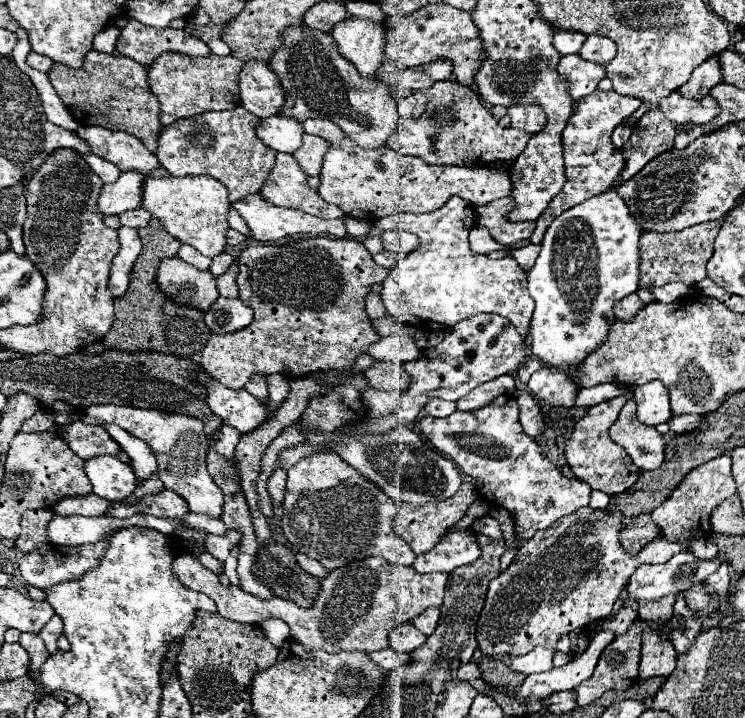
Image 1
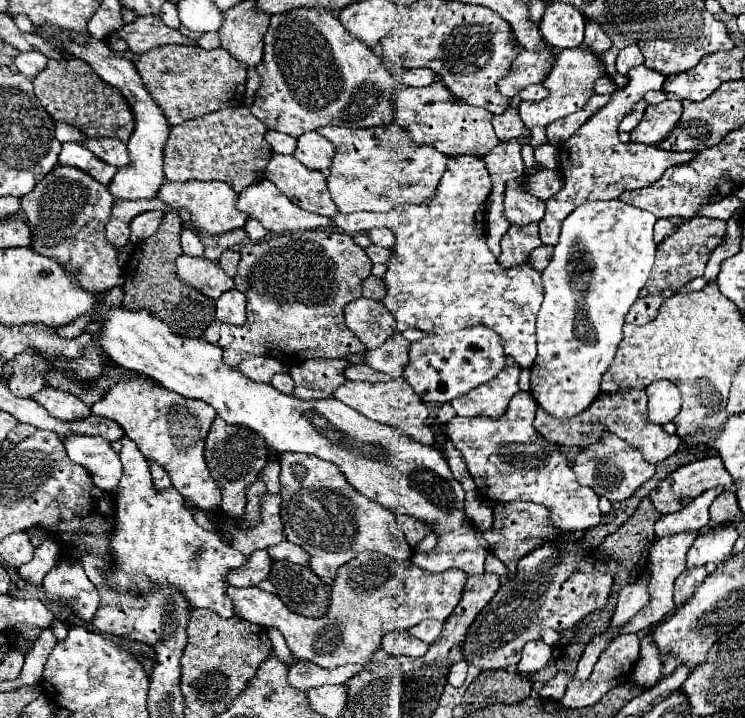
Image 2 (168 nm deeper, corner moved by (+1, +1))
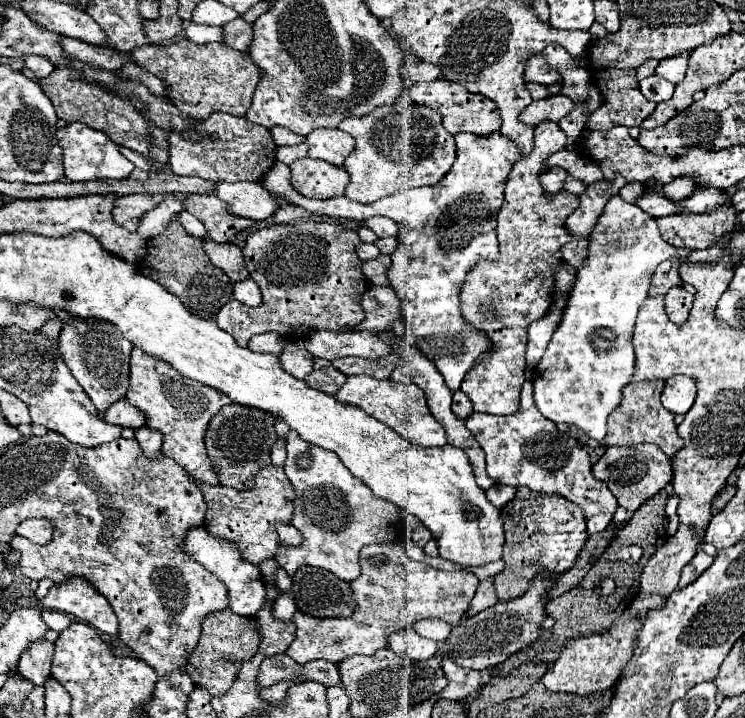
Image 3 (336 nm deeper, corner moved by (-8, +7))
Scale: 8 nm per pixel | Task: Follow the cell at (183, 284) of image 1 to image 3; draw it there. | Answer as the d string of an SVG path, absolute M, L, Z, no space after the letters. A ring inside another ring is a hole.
M206 240L202 244L202 250L206 252L206 256L210 258L210 262L228 274L228 278L232 282L242 282L248 278L248 270L244 266L244 256L242 256L242 250L228 242L228 244L218 244L214 240Z

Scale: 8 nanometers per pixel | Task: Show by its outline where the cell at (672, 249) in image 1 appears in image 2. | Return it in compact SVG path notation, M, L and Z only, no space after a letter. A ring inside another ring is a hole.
M691 218L675 234L671 234L667 240L663 240L657 246L657 260L651 270L651 276L641 290L641 296L649 294L659 294L663 290L679 290L687 282L703 276L705 266L709 262L711 252L723 244L727 234L727 222L725 220L713 220L713 218Z

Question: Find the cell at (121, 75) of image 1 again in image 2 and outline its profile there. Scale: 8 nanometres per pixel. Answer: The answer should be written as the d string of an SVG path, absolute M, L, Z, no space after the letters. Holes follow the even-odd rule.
M77 58L63 62L49 60L47 68L37 74L33 84L37 100L55 122L67 122L87 138L117 138L127 144L135 126L135 116L119 90L107 86L107 82L103 82L87 62Z

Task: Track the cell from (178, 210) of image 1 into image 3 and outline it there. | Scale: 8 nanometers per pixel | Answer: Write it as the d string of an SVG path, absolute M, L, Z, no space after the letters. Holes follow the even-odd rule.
M218 182L212 194L228 204L228 212L250 220L266 220L278 208L258 182Z

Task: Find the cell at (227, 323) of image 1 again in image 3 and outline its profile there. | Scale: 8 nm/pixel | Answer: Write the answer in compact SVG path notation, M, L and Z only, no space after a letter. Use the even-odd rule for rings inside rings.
M252 278L236 282L232 296L234 296L234 300L238 300L238 302L242 302L246 306L258 306L262 302L260 288L258 288L258 284Z

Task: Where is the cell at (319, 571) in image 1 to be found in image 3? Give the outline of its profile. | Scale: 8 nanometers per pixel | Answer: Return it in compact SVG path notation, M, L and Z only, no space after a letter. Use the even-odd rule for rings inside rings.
M278 524L276 532L278 532L278 538L280 538L280 546L286 546L286 548L294 546L296 548L296 546L302 544L302 536L292 524Z

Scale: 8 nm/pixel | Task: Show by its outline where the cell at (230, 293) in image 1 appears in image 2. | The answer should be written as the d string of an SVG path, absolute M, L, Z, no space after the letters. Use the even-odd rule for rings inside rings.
M227 250L221 254L221 260L219 260L219 266L233 278L235 272L237 272L237 264L239 264L239 252L235 250Z

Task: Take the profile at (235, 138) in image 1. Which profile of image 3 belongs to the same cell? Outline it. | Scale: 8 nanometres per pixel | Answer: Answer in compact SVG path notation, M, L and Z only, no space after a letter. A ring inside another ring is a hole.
M214 112L210 118L206 120L196 120L194 128L198 132L206 132L212 138L210 140L190 140L180 136L178 132L170 132L168 140L170 140L170 168L174 174L178 176L198 176L204 180L212 180L212 182L240 182L240 180L248 180L248 182L260 182L266 172L270 172L270 166L276 164L276 144L270 136L270 130L250 122L246 116L234 116L234 114L226 114L226 112Z

